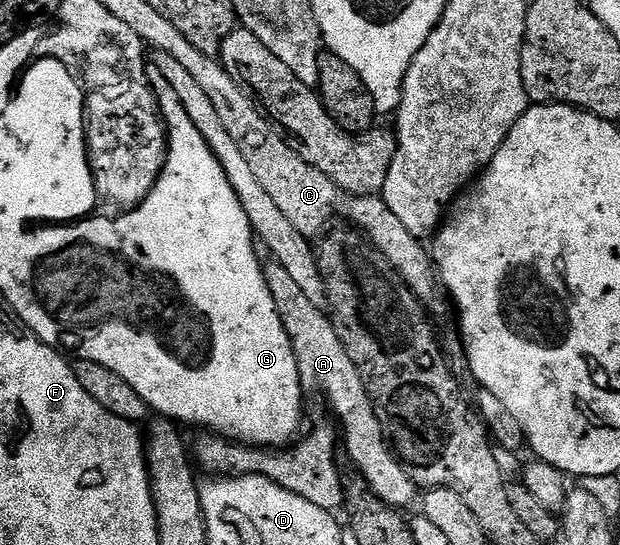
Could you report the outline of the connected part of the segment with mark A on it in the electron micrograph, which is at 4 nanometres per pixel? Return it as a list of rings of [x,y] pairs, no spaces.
[[[270,263],[265,266],[265,271],[272,299],[276,299],[278,314],[294,348],[303,386],[307,390],[322,389],[331,411],[342,424],[342,433],[346,436],[346,453],[350,456],[351,463],[362,472],[359,473],[361,480],[366,482],[370,492],[385,505],[393,505],[399,511],[405,510],[405,505],[414,501],[414,480],[407,475],[401,460],[386,441],[382,425],[376,419],[376,411],[364,387],[364,379],[360,379],[356,363],[348,359],[348,351],[344,351],[344,343],[340,343],[336,335],[333,320],[304,296],[304,291],[300,291],[300,287],[290,278],[288,271],[284,271],[284,267]]]

